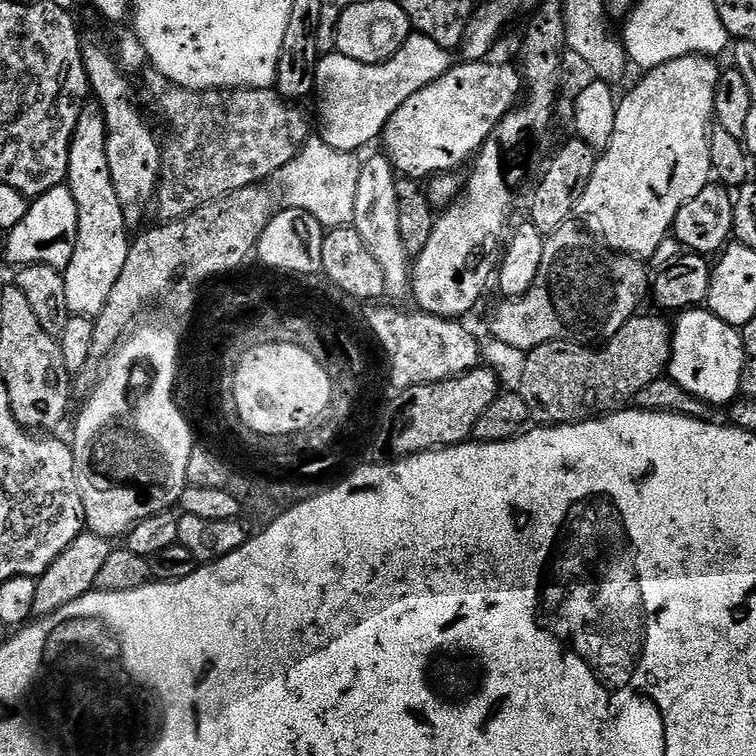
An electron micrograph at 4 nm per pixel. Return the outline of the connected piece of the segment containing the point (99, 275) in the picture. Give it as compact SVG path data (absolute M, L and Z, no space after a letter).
M85 103L70 146L66 181L78 206L78 238L68 267L63 269L68 311L74 316L95 318L102 306L106 306L106 298L110 298L110 290L114 290L114 282L118 282L122 266L126 266L130 247L130 229L110 178L110 162L106 158L107 137L106 122L99 104Z

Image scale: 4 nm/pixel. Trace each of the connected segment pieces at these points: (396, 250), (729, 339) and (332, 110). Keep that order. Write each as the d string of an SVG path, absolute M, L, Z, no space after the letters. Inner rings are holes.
M383 154L365 159L358 174L357 198L354 201L354 227L362 234L362 242L374 254L378 266L382 266L384 291L390 297L405 296L410 292L410 257L402 246L398 234L398 194L396 182L398 173L388 157Z
M700 306L681 311L675 320L670 332L672 357L668 359L667 375L678 386L682 386L682 390L710 405L731 405L741 395L740 379L744 373L743 335L722 322L722 318Z
M413 31L398 51L380 64L354 62L354 58L346 58L335 50L321 55L316 63L314 89L316 112L320 115L319 137L336 151L355 154L371 140L379 141L394 110L453 67L454 60L448 56L451 56L449 49L418 31Z

